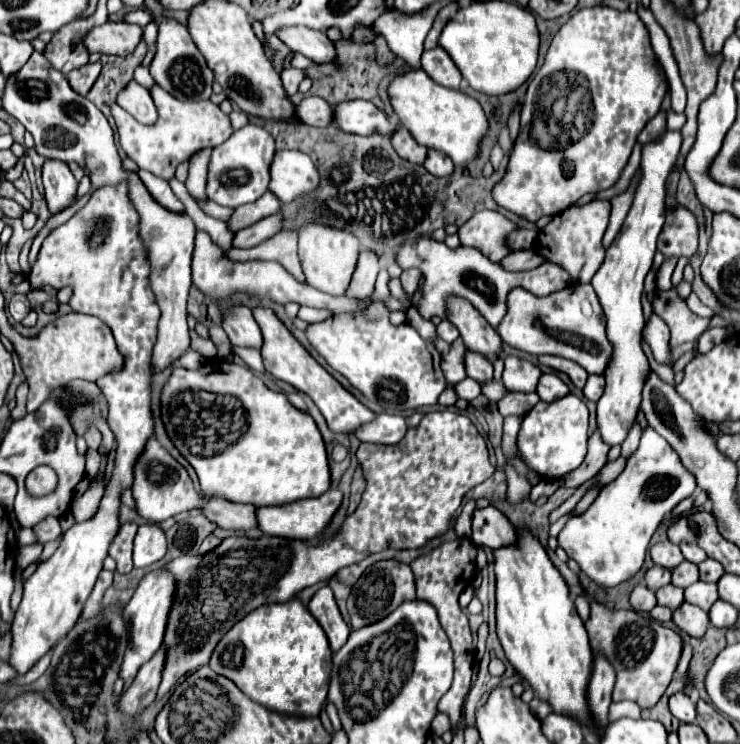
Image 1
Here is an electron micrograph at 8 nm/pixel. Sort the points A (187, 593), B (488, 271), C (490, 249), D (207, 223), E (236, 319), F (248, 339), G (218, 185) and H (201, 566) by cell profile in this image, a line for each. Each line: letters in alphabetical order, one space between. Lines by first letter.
A H
B
C
D
E F
G

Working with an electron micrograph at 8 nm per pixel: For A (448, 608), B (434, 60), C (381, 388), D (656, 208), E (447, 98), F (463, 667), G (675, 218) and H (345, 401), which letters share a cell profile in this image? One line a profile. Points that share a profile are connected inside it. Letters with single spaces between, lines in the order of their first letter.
A F
B
C
D
E
G
H

